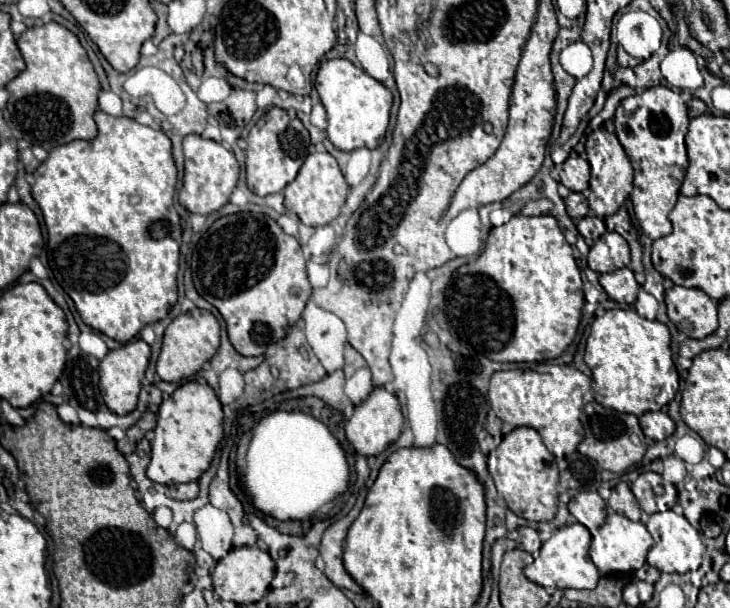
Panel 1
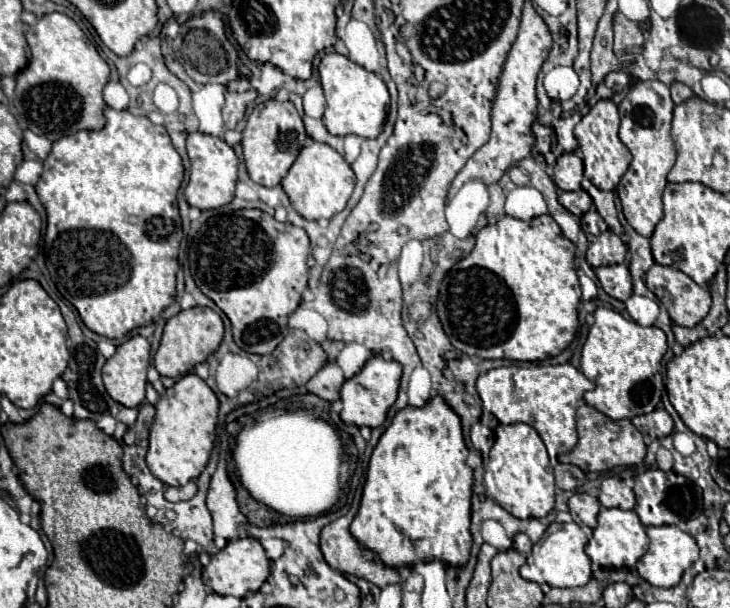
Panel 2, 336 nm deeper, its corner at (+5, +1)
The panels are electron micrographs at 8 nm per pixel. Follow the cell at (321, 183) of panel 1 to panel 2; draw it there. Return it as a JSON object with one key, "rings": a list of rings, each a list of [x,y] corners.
{"rings":[[[311,141],[301,148],[297,160],[289,168],[289,174],[281,180],[283,190],[287,192],[293,208],[307,220],[321,220],[321,218],[333,218],[339,214],[353,188],[355,188],[355,174],[351,166],[345,162],[345,158],[335,152],[329,144]]]}

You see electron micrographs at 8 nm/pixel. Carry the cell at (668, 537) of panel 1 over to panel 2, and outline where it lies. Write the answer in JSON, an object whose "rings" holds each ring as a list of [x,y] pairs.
{"rings":[[[649,526],[647,528],[647,536],[651,540],[649,542],[649,550],[637,562],[637,572],[651,586],[673,588],[681,580],[683,572],[699,560],[699,546],[687,532],[679,530],[677,526]]]}

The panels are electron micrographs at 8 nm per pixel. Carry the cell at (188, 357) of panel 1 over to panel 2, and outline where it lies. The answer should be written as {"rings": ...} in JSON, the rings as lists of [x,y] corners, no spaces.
{"rings":[[[195,306],[191,310],[181,310],[177,316],[169,318],[163,328],[161,346],[153,358],[153,364],[161,376],[177,378],[187,372],[193,372],[193,368],[207,360],[209,354],[213,354],[223,340],[223,320],[217,312],[211,308]]]}

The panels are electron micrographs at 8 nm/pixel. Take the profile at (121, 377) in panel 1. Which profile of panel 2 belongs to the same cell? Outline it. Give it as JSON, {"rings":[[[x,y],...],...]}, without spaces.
{"rings":[[[133,336],[123,342],[115,356],[103,366],[103,384],[109,396],[127,406],[137,408],[145,400],[147,366],[149,366],[149,342],[143,336]]]}

